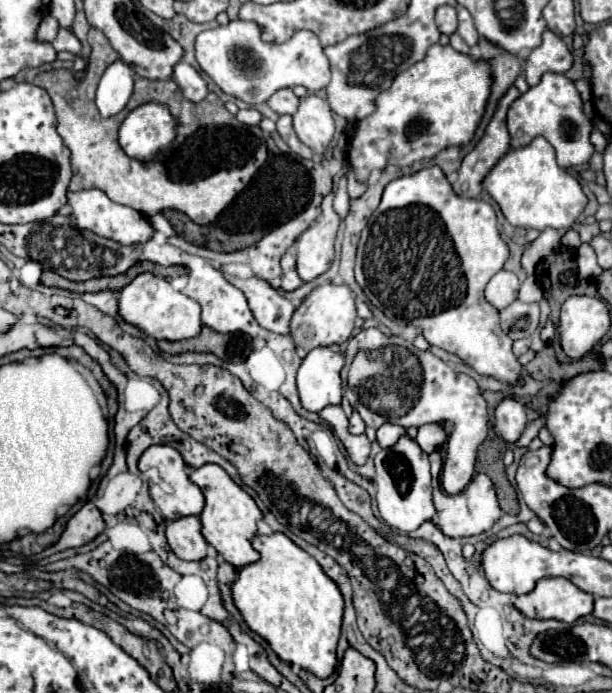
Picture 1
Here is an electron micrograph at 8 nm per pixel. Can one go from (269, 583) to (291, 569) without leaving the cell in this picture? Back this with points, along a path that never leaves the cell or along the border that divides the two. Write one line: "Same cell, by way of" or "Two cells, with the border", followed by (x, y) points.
Same cell, by way of (280, 575)

